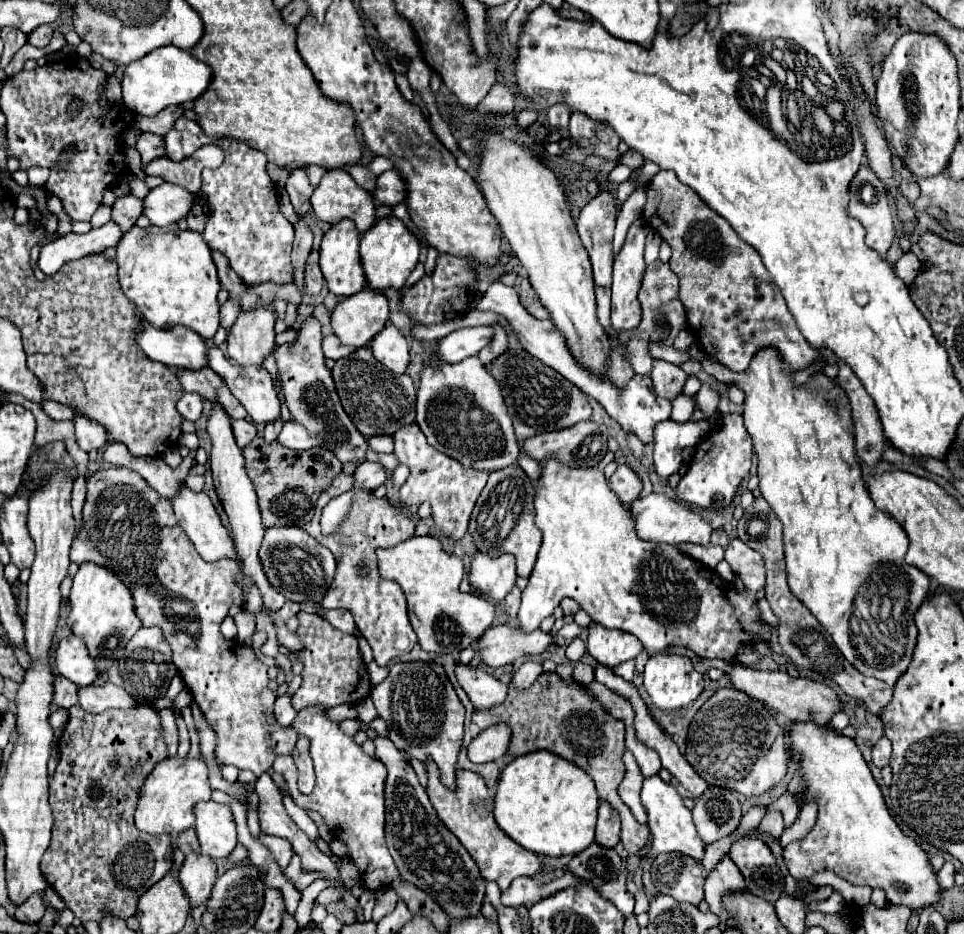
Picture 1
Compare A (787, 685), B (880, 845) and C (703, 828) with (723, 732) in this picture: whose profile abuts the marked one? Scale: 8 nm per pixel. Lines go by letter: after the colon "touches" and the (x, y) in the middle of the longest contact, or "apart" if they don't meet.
A: touches (754, 698)
B: touches (788, 744)
C: touches (727, 788)

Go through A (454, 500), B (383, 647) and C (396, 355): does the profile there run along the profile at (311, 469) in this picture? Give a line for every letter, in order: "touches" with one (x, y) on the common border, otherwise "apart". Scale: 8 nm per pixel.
A: apart
B: touches (318, 498)
C: apart

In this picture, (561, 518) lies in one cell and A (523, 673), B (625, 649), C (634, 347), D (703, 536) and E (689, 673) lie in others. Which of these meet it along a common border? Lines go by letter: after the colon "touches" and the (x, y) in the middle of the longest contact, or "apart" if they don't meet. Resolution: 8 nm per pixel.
A: apart
B: touches (621, 630)
C: apart
D: touches (640, 536)
E: touches (658, 653)

